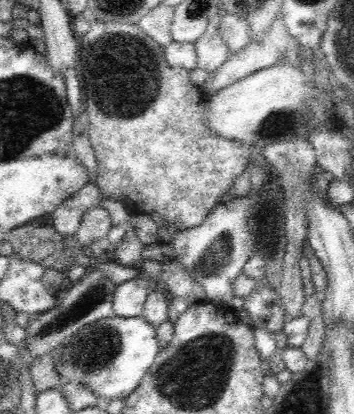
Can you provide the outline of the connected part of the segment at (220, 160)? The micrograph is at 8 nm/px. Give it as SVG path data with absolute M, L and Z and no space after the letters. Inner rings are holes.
M94 22L88 29L87 33L81 37L82 41L82 75L84 81L88 81L88 85L84 85L84 95L86 95L86 111L89 115L89 140L97 159L96 181L100 193L104 198L122 202L128 209L131 216L138 214L149 214L153 212L160 214L160 223L166 224L174 231L186 231L188 229L201 225L206 217L220 204L222 195L228 192L230 187L234 185L236 177L238 177L246 165L249 164L252 157L252 147L234 141L233 139L224 139L218 137L215 133L210 133L210 129L205 122L205 115L209 107L209 96L203 91L202 86L196 86L189 80L189 71L184 68L174 68L168 65L164 57L162 47L156 45L152 39L148 39L144 32L137 24L115 22L100 23Z

